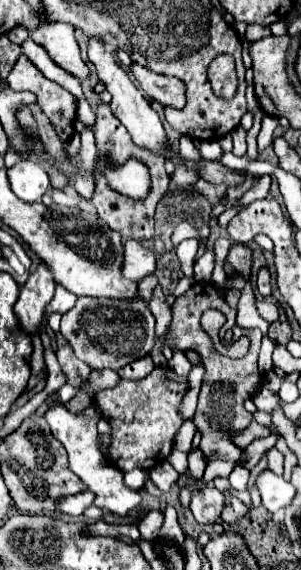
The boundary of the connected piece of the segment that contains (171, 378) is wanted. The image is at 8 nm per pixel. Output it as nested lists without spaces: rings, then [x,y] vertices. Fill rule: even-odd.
[[[156,367],[142,381],[120,381],[118,387],[100,391],[94,401],[102,409],[102,417],[112,423],[112,445],[108,459],[122,471],[132,471],[136,465],[152,469],[166,461],[172,451],[174,435],[184,423],[180,415],[180,403],[188,391],[188,379],[176,375],[170,367]]]

